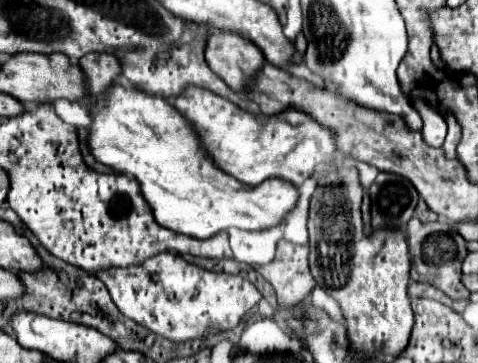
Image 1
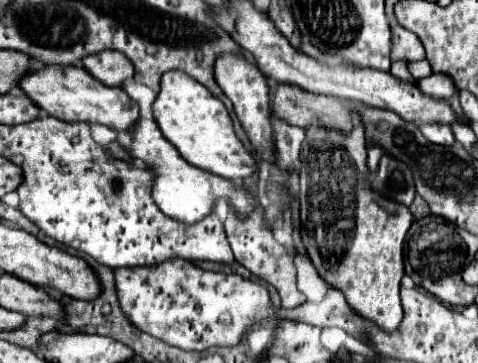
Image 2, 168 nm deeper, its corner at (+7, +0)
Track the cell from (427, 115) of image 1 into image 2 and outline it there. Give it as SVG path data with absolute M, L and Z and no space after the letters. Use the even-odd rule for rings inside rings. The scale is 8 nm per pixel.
M419 124L419 130L433 144L441 144L441 146L455 144L455 136L451 132L451 126L445 126L445 124Z

